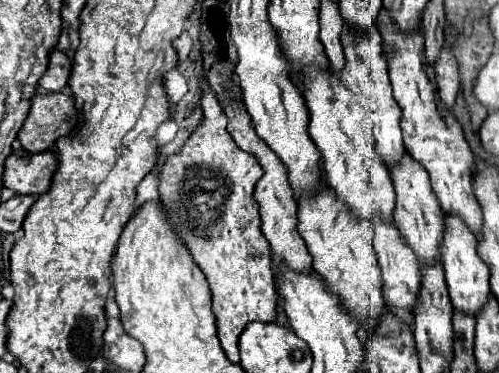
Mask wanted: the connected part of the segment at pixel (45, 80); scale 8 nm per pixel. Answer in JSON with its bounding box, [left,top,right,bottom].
[39,51,71,91]

